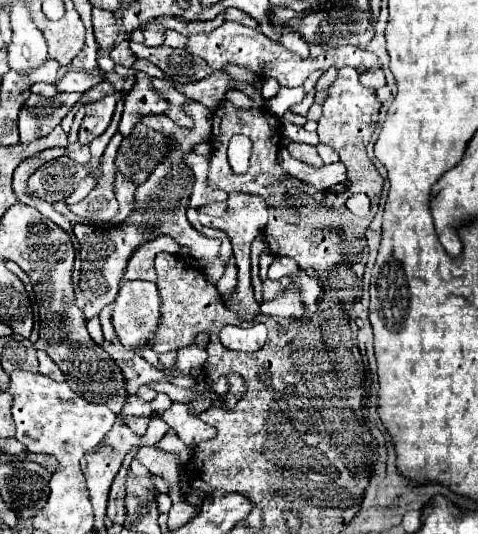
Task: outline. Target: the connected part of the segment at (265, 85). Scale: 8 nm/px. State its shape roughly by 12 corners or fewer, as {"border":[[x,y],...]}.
{"border":[[272,77],[262,79],[262,97],[266,101],[278,95],[280,83]]}

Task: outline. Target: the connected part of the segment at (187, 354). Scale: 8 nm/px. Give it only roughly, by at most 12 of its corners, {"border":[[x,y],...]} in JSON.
{"border":[[198,343],[178,350],[176,375],[202,369],[206,349]]}

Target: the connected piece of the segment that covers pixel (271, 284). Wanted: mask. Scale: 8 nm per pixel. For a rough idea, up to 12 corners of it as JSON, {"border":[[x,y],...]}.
{"border":[[289,278],[262,283],[262,301],[274,299],[292,283]]}

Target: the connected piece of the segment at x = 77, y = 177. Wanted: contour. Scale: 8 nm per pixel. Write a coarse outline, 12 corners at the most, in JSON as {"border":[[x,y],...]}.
{"border":[[68,157],[30,175],[28,189],[64,201],[90,171]]}

